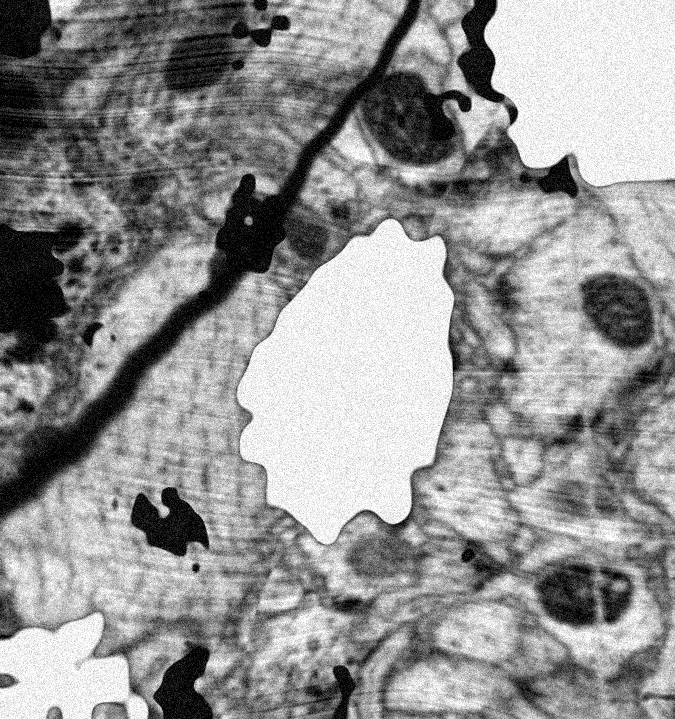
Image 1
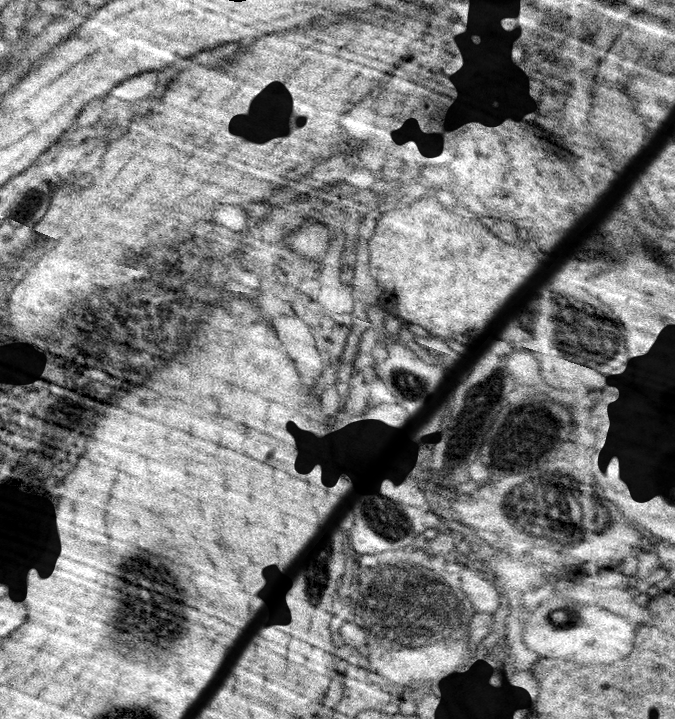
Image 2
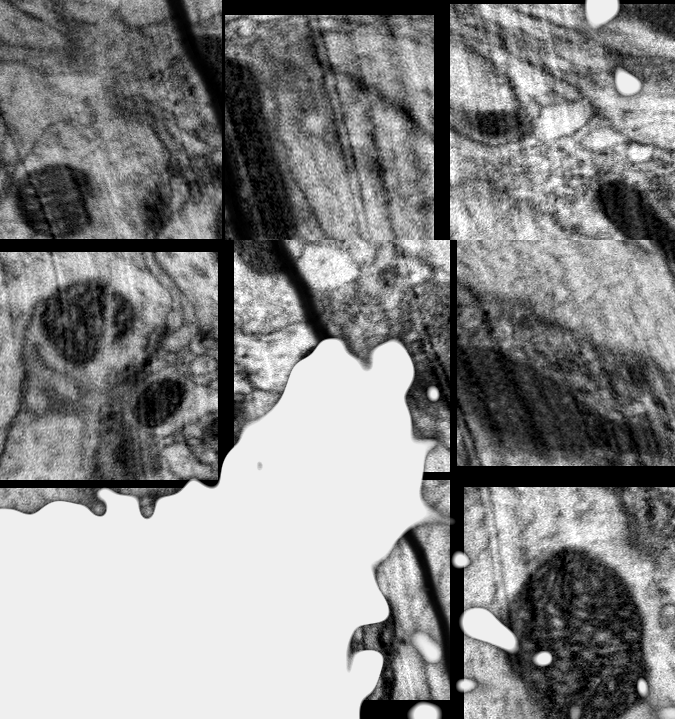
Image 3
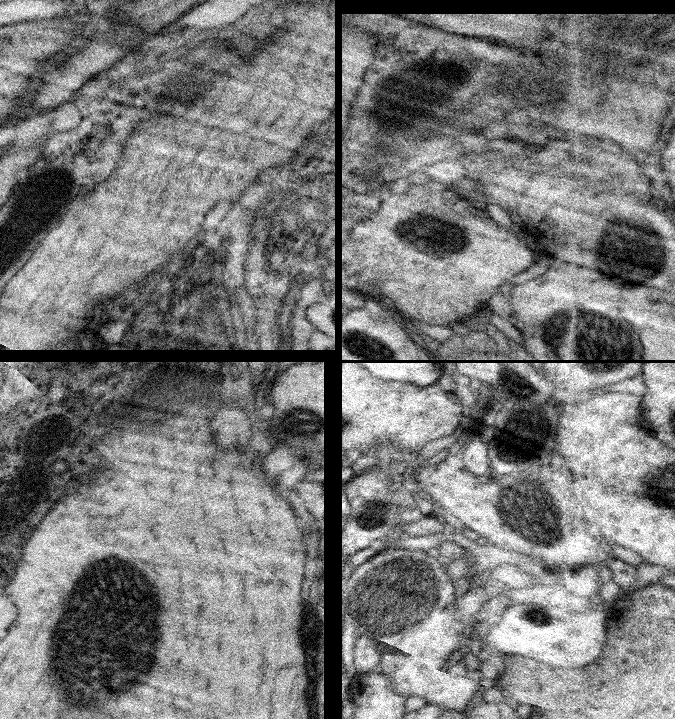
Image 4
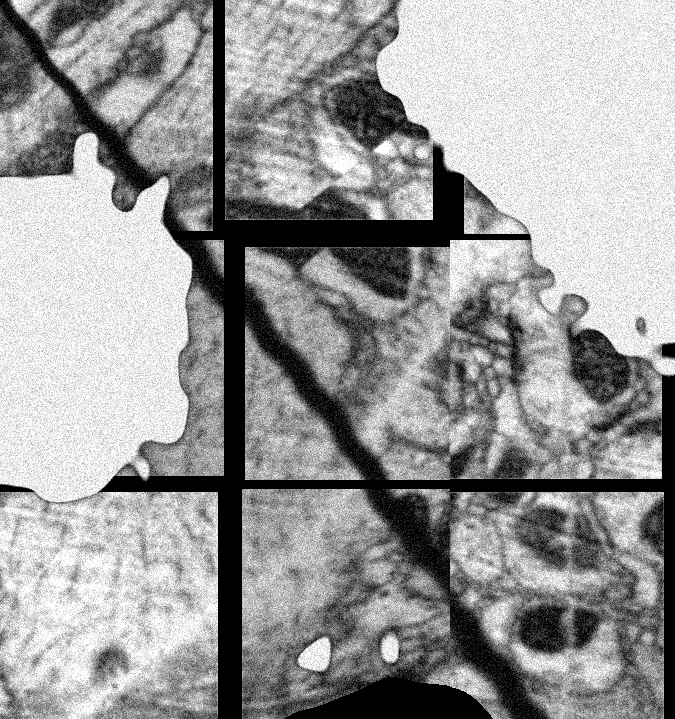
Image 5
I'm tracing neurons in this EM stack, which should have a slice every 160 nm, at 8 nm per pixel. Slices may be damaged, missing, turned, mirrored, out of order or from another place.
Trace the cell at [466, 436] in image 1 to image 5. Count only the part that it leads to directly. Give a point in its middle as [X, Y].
[474, 544]

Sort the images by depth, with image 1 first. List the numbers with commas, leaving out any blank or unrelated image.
1, 5, 2, 4, 3

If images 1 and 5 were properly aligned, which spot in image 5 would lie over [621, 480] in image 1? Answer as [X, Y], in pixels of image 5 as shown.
[599, 521]

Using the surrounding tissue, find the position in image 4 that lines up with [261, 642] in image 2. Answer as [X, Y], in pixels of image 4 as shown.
[252, 671]

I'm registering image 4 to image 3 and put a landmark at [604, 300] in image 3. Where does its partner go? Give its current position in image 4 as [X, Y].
[56, 332]

